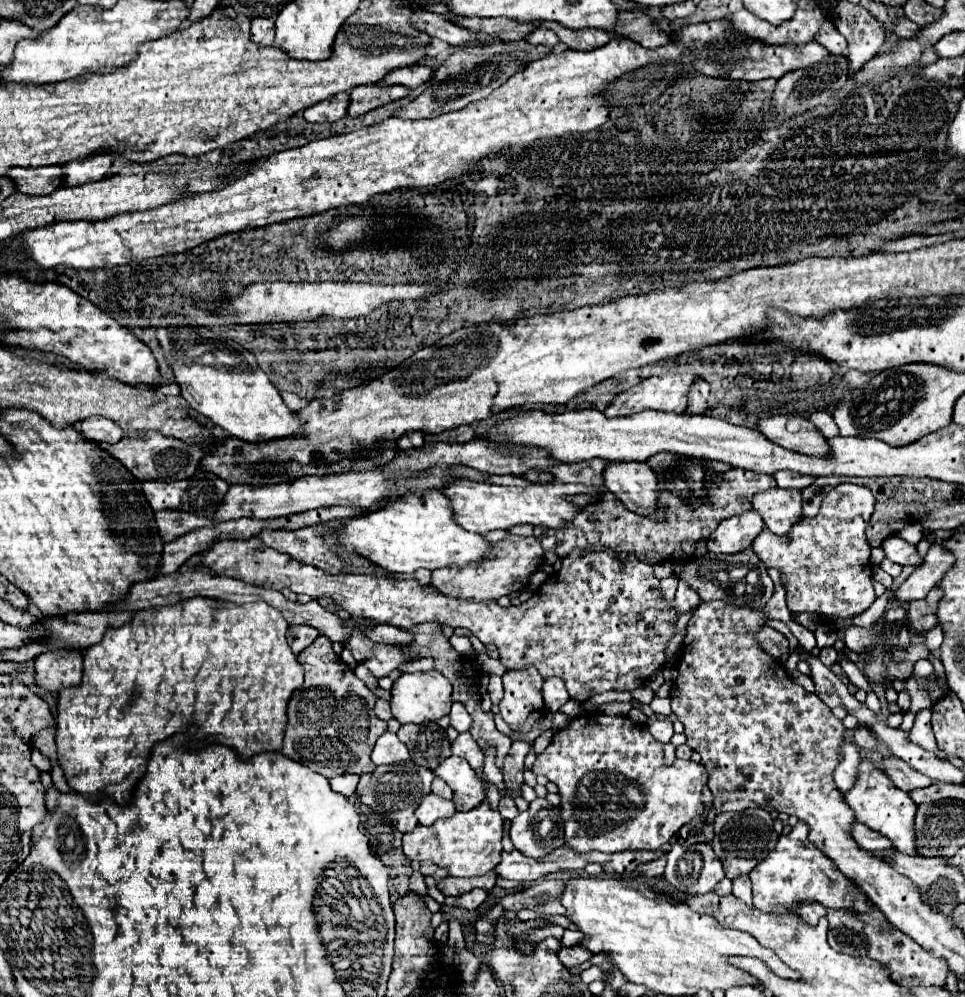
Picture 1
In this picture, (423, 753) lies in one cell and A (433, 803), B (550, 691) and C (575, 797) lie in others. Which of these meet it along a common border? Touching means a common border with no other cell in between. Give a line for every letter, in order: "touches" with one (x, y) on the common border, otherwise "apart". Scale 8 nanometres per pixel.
A: apart
B: apart
C: apart

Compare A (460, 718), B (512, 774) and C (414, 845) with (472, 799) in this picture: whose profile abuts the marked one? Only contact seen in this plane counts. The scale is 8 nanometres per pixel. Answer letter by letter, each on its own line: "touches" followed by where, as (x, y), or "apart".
A: apart
B: apart
C: touches (473, 807)

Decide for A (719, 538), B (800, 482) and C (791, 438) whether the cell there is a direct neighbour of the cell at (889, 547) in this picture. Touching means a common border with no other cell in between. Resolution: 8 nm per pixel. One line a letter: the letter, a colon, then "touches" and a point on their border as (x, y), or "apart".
A: apart
B: apart
C: apart

